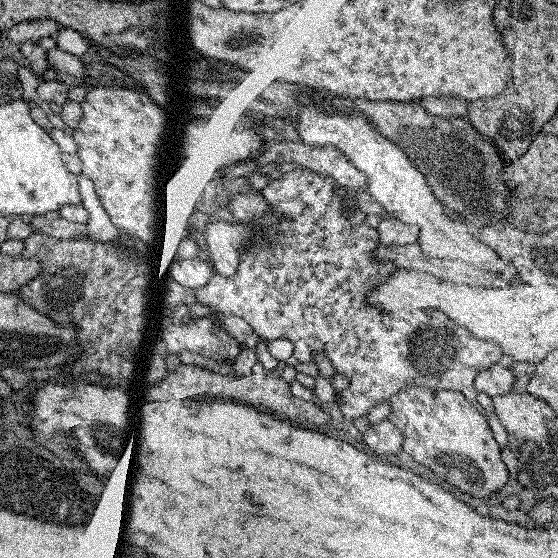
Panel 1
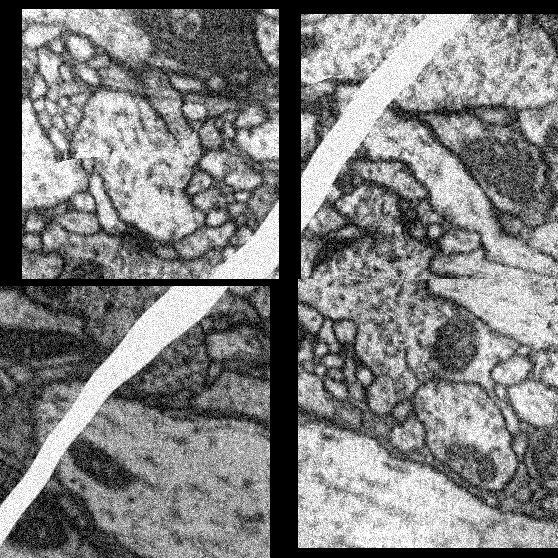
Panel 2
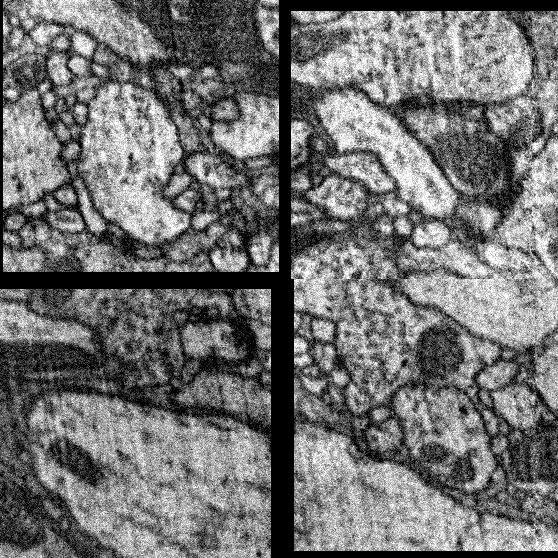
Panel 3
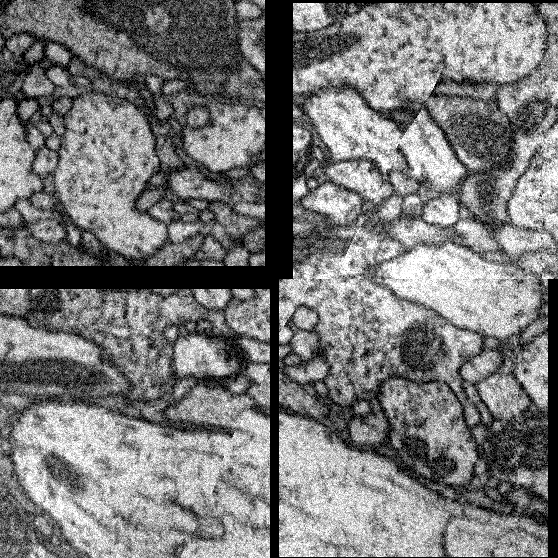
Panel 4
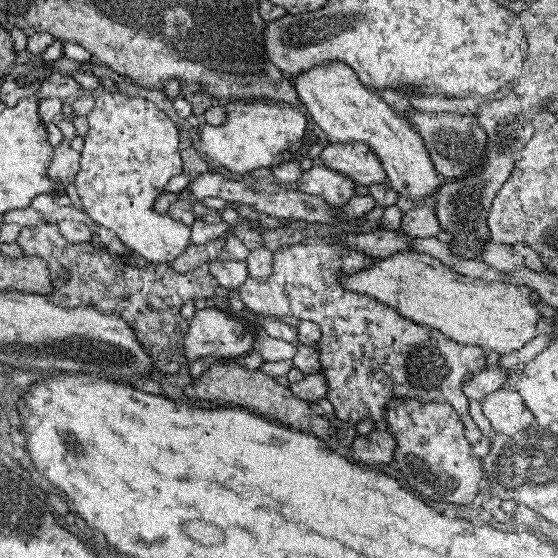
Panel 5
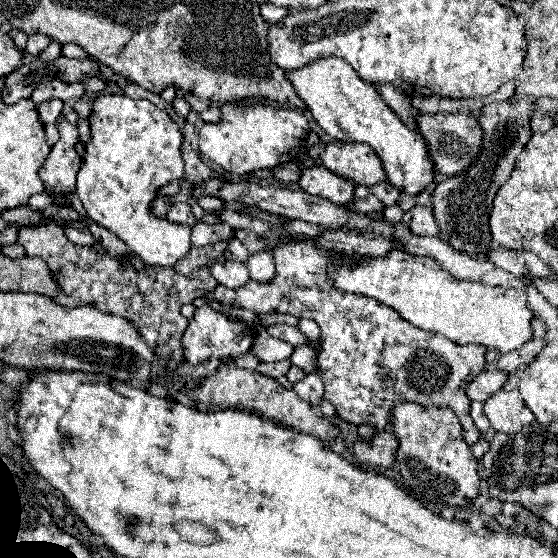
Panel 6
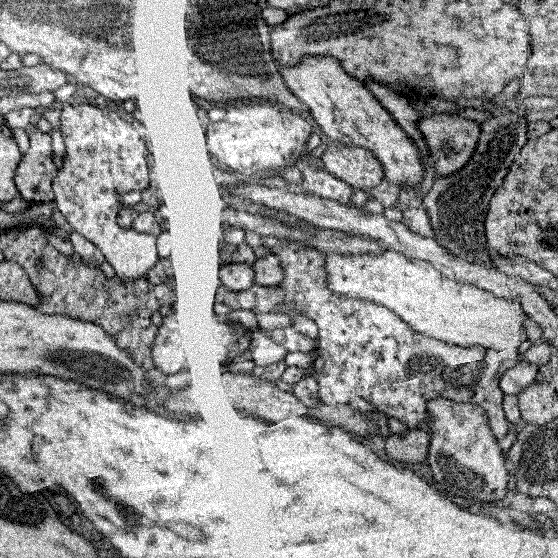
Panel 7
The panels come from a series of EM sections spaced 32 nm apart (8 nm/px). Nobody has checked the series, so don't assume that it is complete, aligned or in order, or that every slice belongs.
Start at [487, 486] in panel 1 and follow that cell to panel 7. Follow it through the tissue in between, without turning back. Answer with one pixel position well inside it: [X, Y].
[464, 455]

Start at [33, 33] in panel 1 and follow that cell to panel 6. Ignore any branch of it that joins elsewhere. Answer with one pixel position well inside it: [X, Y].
[38, 42]

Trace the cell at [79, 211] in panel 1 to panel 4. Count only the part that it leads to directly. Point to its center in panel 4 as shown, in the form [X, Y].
[42, 200]

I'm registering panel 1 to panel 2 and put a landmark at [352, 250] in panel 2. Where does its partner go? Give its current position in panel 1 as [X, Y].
[283, 239]

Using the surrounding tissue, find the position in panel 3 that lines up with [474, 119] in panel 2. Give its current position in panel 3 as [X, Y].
[441, 111]

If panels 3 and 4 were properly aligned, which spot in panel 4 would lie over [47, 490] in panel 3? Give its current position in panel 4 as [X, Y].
[39, 504]

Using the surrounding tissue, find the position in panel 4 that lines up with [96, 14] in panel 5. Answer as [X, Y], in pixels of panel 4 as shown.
[75, 15]

